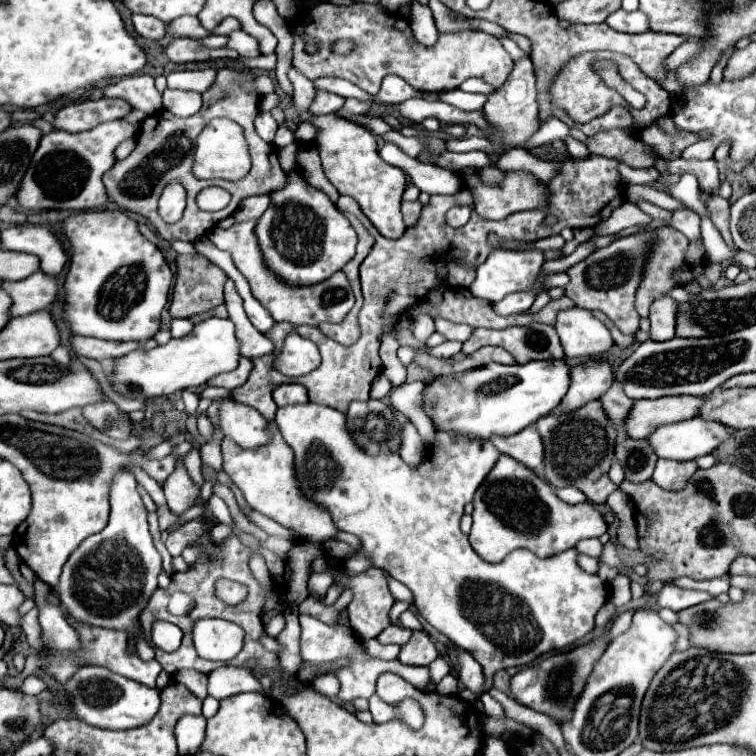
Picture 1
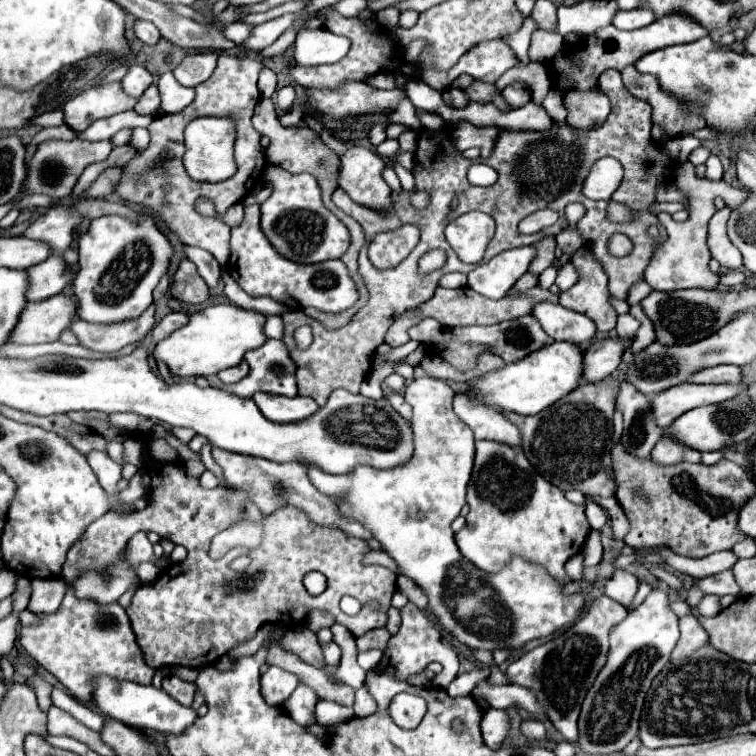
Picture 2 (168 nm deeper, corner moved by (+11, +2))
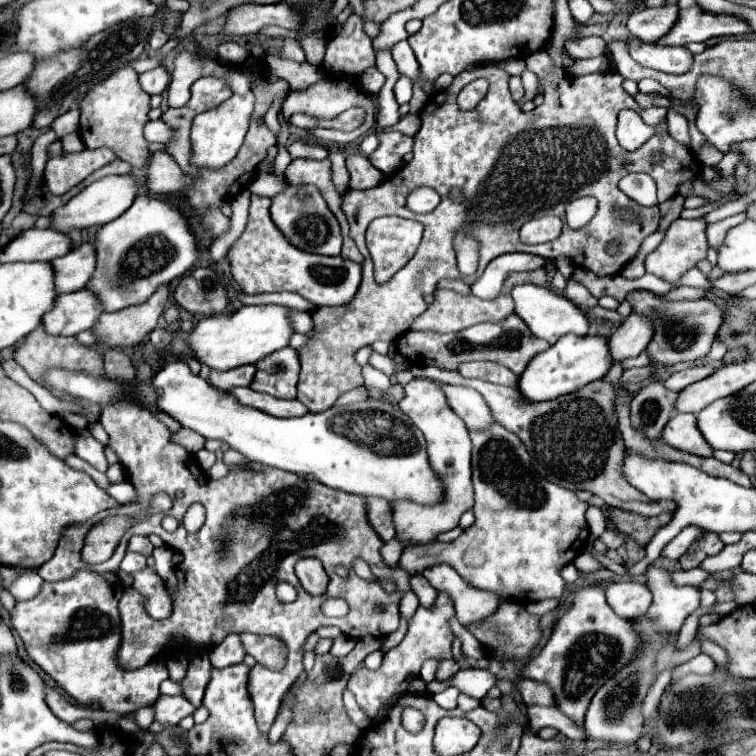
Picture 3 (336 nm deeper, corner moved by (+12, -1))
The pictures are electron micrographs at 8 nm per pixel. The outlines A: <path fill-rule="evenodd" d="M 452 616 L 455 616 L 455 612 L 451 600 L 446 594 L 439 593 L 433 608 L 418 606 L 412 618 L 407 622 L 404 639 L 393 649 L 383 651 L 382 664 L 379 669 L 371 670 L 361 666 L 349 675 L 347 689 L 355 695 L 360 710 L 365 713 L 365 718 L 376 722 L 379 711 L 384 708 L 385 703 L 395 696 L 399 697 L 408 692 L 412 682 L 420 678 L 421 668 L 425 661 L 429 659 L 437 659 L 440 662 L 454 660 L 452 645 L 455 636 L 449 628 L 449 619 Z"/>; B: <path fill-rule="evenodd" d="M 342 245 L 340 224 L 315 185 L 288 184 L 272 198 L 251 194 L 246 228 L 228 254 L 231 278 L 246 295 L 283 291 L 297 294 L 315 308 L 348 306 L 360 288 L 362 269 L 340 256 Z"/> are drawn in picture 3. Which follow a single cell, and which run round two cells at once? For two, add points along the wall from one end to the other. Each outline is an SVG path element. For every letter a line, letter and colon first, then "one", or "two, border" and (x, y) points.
A: one
B: two, border (271, 198), (268, 207), (271, 221), (291, 244), (306, 252), (339, 256)

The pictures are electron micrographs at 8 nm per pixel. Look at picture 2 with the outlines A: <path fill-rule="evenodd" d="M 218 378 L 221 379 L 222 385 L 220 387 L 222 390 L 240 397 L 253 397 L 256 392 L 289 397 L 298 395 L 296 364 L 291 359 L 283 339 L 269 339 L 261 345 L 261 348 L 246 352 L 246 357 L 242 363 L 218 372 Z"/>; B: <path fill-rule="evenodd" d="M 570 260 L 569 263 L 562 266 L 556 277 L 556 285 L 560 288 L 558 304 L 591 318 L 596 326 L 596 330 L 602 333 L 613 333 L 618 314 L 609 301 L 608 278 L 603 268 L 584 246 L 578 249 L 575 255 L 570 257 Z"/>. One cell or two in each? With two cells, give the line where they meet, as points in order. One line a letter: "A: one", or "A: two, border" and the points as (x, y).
A: two, border (245, 358), (249, 368), (246, 375), (237, 382), (222, 385)
B: two, border (571, 261), (579, 273), (579, 277), (570, 287), (560, 291)

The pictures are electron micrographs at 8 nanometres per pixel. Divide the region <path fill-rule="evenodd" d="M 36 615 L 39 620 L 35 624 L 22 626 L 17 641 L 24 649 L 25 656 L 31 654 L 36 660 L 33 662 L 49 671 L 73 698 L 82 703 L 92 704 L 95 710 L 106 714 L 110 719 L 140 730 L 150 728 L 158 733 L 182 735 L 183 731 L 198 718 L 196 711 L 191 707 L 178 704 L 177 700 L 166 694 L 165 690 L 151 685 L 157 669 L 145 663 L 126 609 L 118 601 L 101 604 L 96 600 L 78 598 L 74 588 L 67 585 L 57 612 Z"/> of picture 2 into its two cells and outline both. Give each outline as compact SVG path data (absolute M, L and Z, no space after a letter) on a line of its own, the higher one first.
M67 585L57 612L36 615L39 620L22 626L17 641L25 656L31 654L36 660L33 662L49 671L73 698L91 705L94 681L99 675L151 685L157 669L145 663L126 609L118 601L101 604L96 600L78 598L74 588Z
M107 675L96 676L92 706L100 713L109 716L110 719L118 720L127 726L140 730L150 728L158 733L172 733L173 735L182 735L183 731L198 718L196 711L193 711L191 707L178 704L177 700L166 694L162 688L124 682Z

